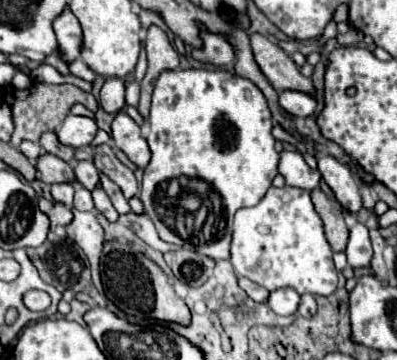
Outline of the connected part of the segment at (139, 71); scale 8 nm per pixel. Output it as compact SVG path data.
M142 47L136 67L134 69L135 81L140 83L144 78L146 71L147 71L146 51L144 50L144 47Z

